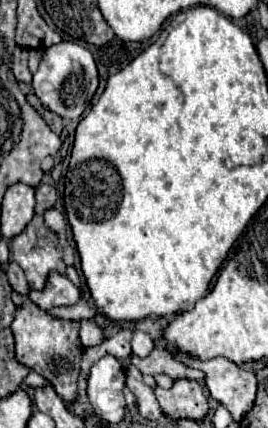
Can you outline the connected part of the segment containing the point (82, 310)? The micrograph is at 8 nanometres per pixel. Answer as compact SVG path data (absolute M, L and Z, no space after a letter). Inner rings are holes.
M83 297L73 306L67 306L67 308L57 306L57 308L51 308L47 312L53 314L53 318L65 318L65 320L71 320L71 322L77 322L77 320L83 320L83 318L95 318L99 314L97 308L87 304Z

